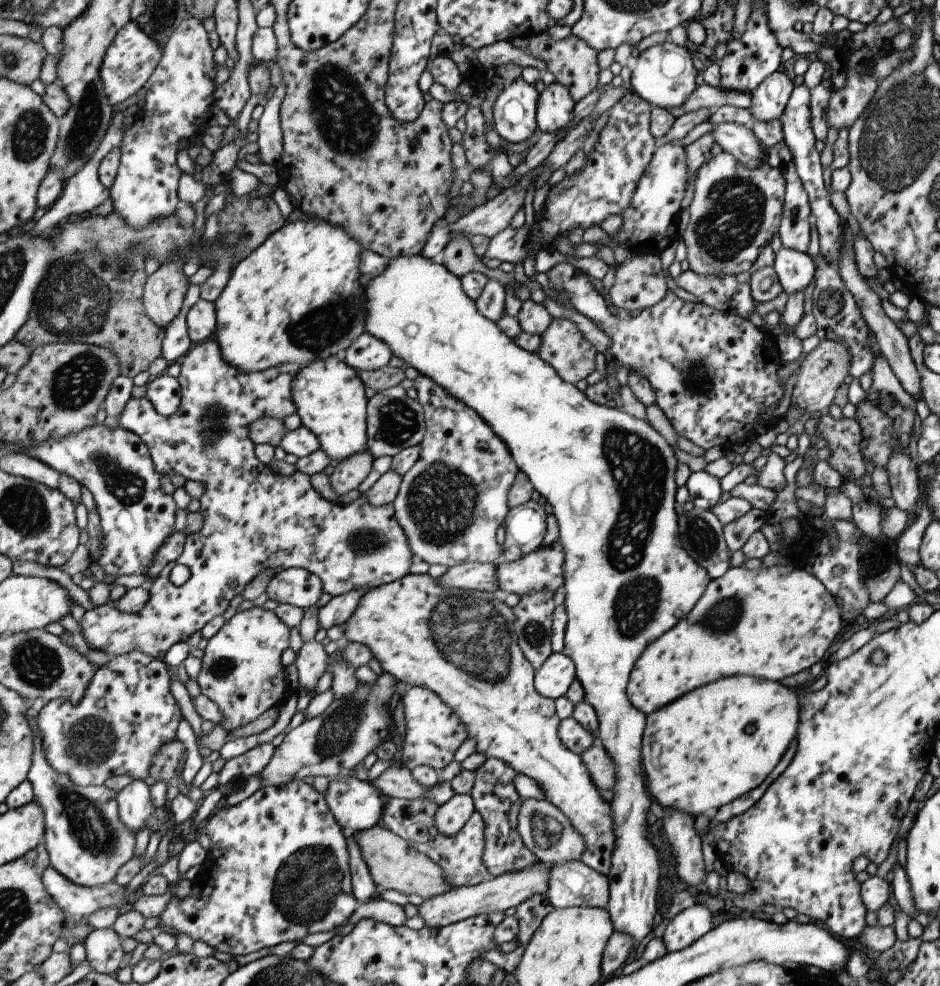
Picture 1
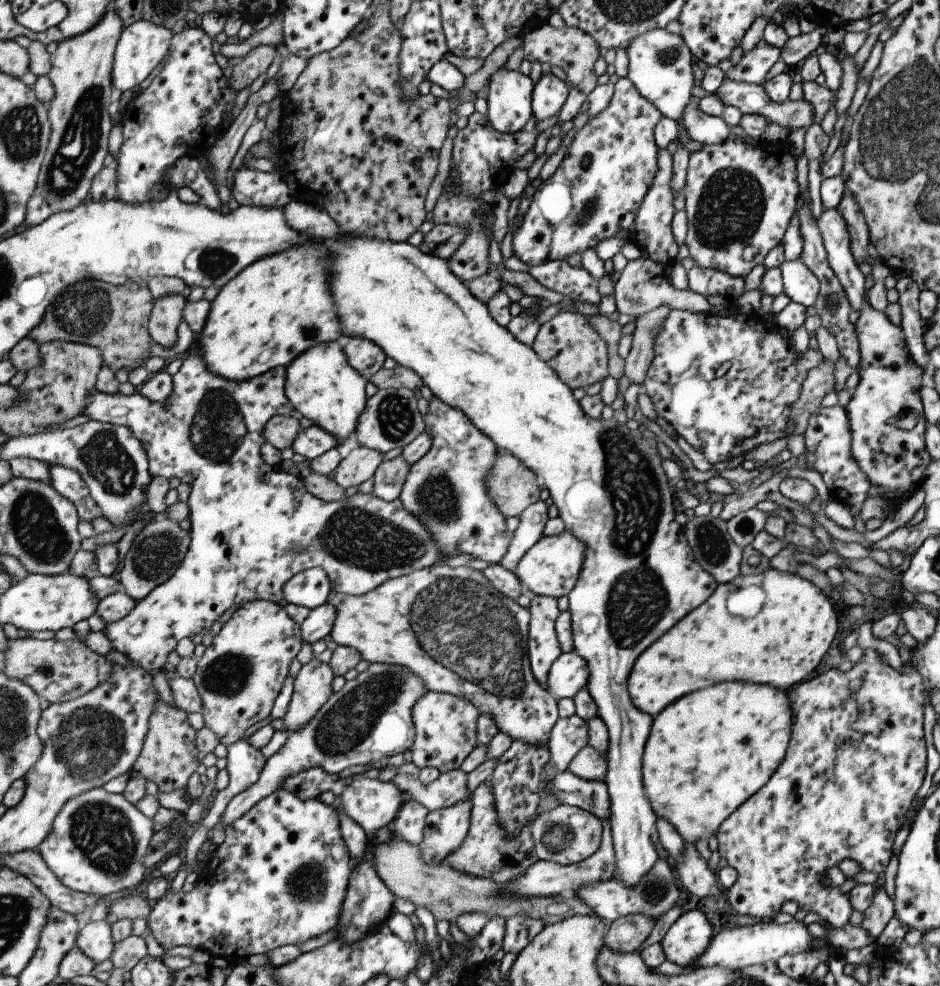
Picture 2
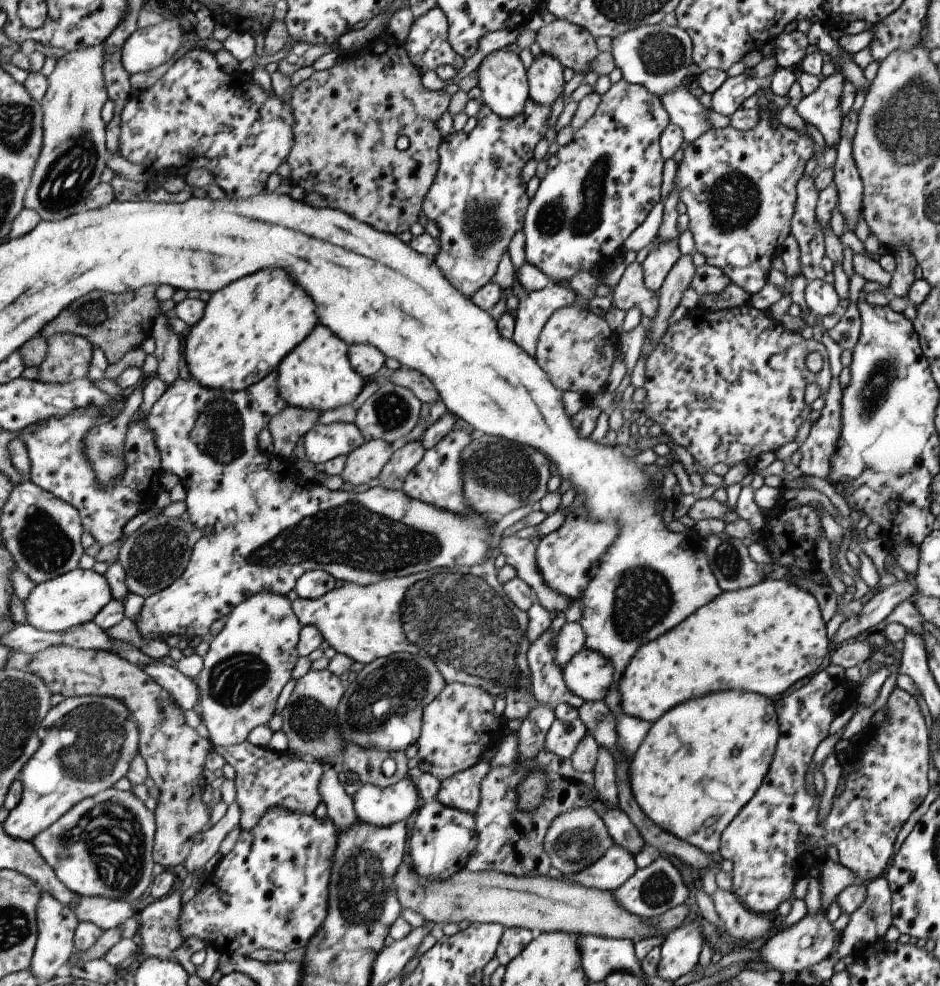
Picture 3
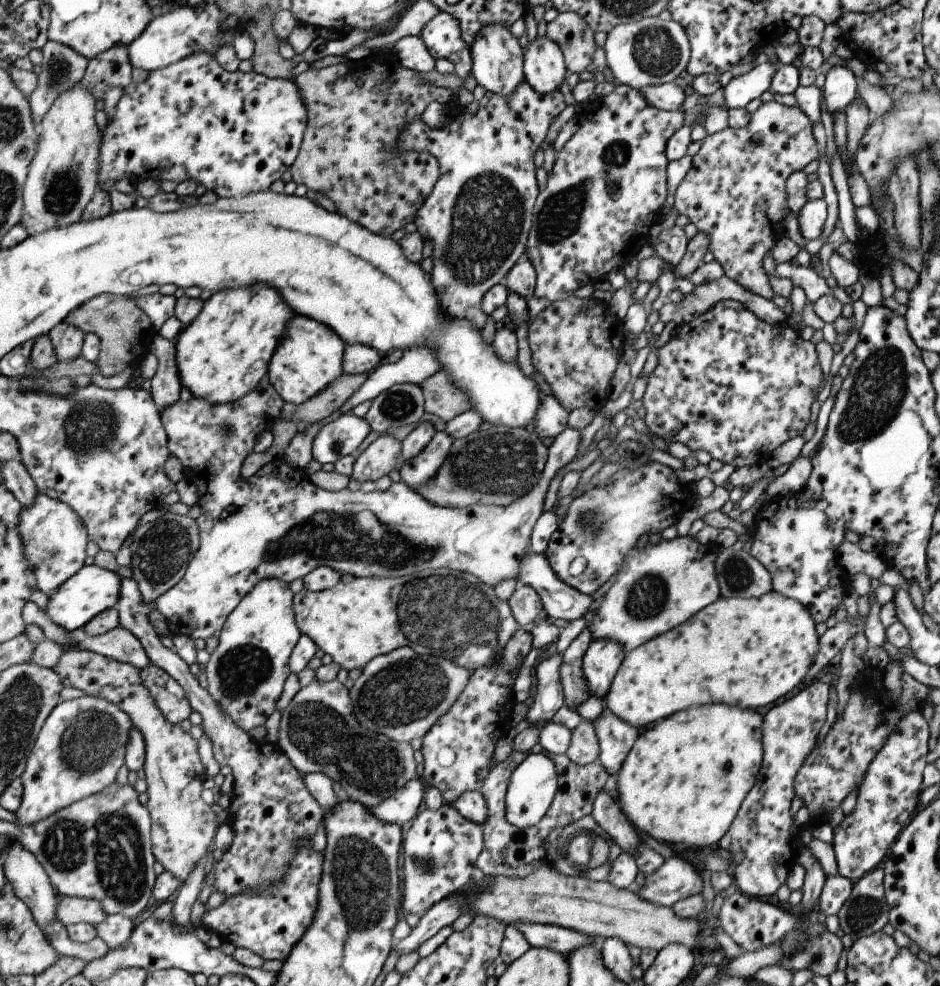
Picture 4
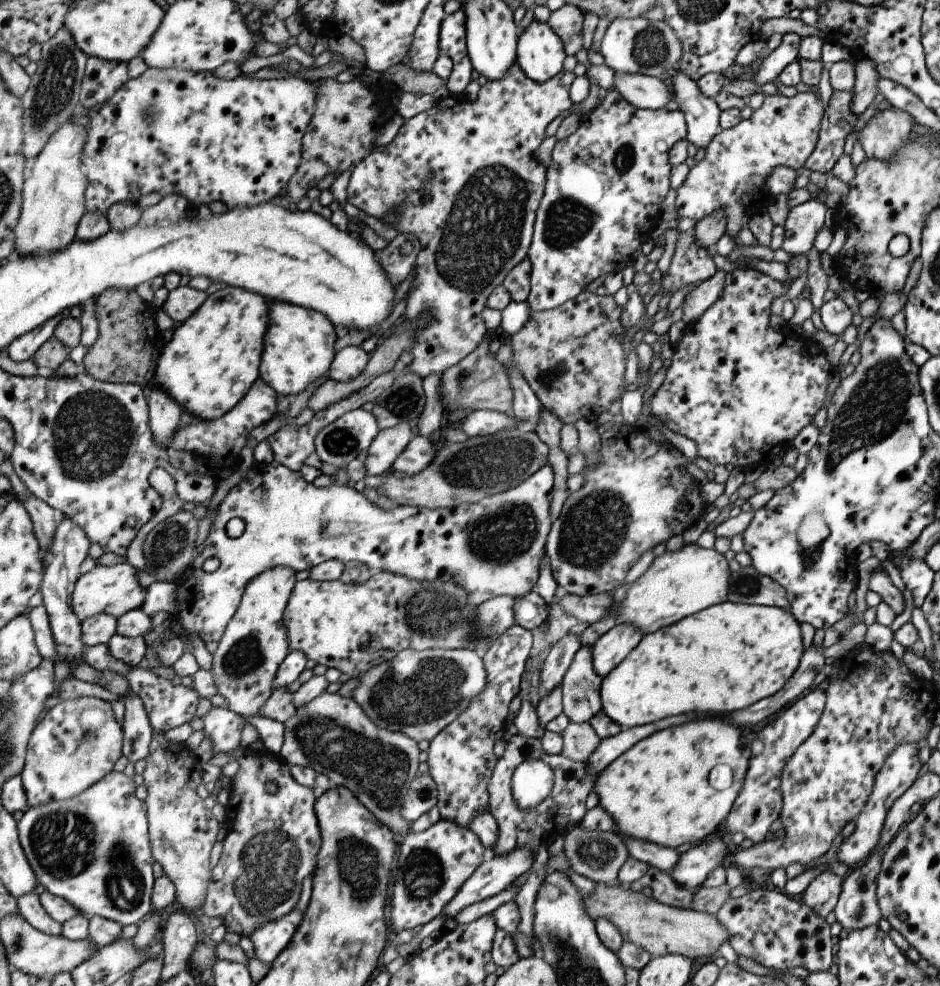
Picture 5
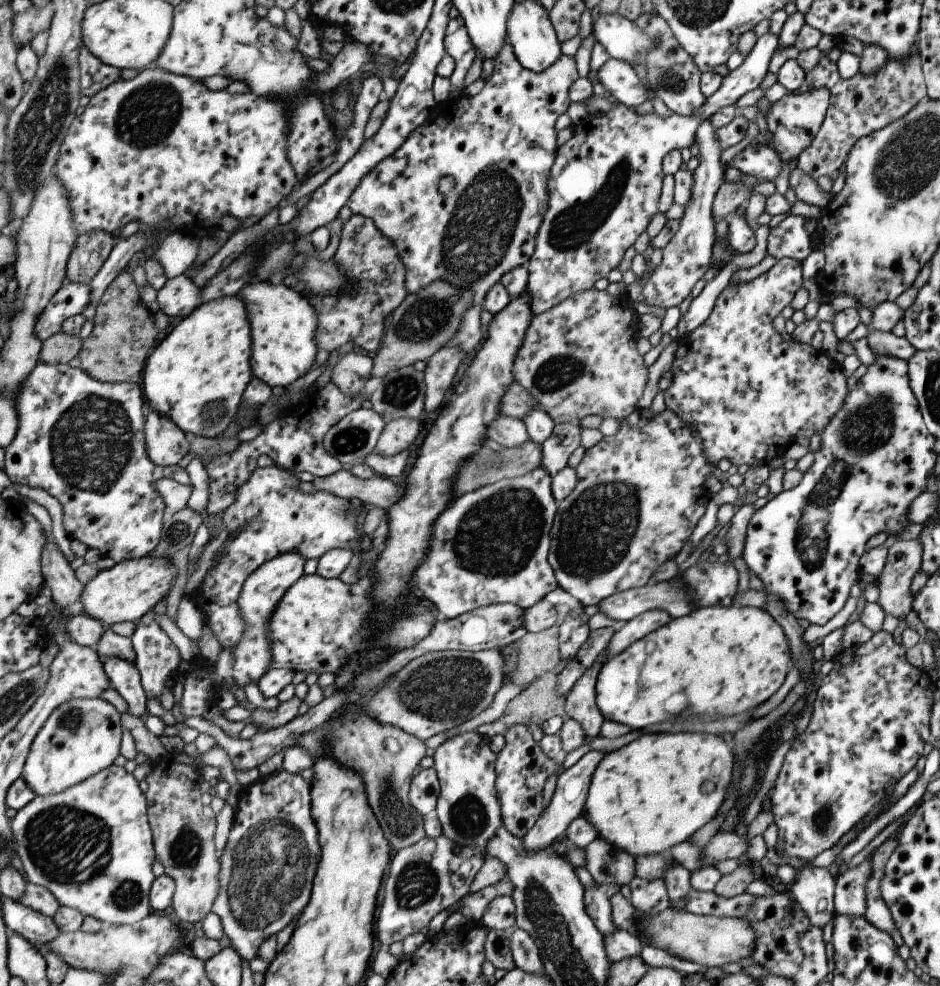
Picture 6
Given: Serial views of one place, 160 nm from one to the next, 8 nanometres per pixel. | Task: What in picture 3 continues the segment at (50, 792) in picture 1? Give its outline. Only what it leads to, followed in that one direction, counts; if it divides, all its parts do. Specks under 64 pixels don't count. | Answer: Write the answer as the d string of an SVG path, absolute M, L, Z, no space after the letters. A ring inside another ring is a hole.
M113 787L78 802L32 843L55 870L59 880L77 896L107 897L133 905L151 882L151 840L157 823L153 814L133 798L133 792Z

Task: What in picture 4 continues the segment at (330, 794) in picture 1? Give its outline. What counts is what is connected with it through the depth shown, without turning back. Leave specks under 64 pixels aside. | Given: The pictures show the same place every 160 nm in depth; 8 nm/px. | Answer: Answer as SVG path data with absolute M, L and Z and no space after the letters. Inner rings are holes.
M413 778L383 802L367 810L383 822L401 826L421 810L426 789L420 779Z

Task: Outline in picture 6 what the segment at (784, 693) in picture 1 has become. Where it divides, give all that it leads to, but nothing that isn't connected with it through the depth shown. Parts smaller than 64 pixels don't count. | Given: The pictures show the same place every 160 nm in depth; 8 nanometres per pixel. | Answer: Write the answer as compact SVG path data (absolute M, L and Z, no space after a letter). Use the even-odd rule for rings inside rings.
M679 732L679 734L643 733L637 739L619 749L603 755L603 758L591 773L581 817L594 829L597 838L613 845L616 850L619 849L626 852L633 858L667 853L671 846L688 840L698 828L701 828L703 824L707 824L717 814L717 804L720 806L723 800L725 800L723 796L725 796L727 786L730 784L731 768L733 768L734 759L729 748L731 748L731 742L727 746L719 736L711 736L711 734L687 734L687 732Z

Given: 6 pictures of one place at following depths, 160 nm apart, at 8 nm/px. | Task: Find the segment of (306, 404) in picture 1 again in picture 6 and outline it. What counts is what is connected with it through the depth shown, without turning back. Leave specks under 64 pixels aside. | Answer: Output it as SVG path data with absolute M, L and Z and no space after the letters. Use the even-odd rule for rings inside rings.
M253 281L241 290L241 300L249 318L251 334L251 374L273 386L290 386L313 364L316 350L314 332L317 326L312 305L299 292L269 281Z

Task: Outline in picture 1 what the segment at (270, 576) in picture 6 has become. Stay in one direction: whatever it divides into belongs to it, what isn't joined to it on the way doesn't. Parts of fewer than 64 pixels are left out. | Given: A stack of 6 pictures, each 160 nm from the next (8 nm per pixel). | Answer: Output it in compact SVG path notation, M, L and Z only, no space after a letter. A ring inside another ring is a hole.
M257 604L247 610L234 613L226 620L209 640L202 652L200 669L196 676L200 693L212 700L220 712L221 728L228 733L255 720L259 714L272 706L277 707L286 698L283 682L284 666L279 663L279 655L289 644L289 627L277 618L273 611Z

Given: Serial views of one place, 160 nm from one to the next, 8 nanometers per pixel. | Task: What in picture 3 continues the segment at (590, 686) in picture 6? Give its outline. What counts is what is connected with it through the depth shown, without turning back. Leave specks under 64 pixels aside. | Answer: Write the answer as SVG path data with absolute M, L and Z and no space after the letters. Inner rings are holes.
M578 622L566 623L555 635L557 643L552 656L553 664L561 669L584 648L584 632Z

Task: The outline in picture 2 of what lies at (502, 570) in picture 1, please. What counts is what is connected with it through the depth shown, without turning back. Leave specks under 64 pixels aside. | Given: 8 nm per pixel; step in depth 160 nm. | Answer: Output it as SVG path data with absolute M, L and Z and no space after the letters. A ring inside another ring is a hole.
M563 529L554 536L546 537L543 535L523 554L514 573L520 584L525 584L535 595L545 595L557 599L560 596L565 596L577 582L583 559L584 544L567 529Z

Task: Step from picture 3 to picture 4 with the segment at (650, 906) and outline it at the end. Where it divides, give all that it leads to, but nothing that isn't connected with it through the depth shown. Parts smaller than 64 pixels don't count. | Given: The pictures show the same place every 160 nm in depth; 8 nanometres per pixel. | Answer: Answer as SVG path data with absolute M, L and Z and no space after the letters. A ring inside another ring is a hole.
M673 856L646 876L645 883L635 893L647 902L671 907L678 900L699 894L701 888L701 873L691 863Z

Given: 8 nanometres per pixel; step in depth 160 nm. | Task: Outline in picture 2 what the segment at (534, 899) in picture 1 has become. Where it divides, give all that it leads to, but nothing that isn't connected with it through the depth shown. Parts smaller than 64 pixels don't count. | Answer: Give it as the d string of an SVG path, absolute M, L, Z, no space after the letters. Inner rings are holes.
M517 915L505 921L504 935L501 943L503 952L517 954L542 928L539 919Z

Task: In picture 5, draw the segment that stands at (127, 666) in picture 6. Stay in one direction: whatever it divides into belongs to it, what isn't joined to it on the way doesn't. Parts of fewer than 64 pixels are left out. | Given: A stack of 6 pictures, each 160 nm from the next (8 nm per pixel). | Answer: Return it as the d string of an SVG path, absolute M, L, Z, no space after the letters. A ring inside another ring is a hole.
M127 691L121 698L124 704L123 756L129 762L137 762L149 754L148 746L155 730L149 724L140 696Z

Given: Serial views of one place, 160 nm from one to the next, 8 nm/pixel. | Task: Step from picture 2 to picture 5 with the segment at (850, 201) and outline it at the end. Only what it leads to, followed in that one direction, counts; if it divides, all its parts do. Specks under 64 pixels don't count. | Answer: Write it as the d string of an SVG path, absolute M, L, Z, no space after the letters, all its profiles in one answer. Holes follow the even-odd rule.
M869 59L853 61L854 85L852 86L852 101L850 109L858 116L864 110L870 109L869 104L878 93L878 74L875 63Z

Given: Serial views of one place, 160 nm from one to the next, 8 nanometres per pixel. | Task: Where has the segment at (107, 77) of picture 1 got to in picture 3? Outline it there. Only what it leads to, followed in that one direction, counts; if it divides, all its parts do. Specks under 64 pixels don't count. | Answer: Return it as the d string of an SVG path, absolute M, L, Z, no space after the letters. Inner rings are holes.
M163 19L155 25L135 29L121 46L123 68L131 75L167 62L182 45L181 39L188 30L179 19Z

